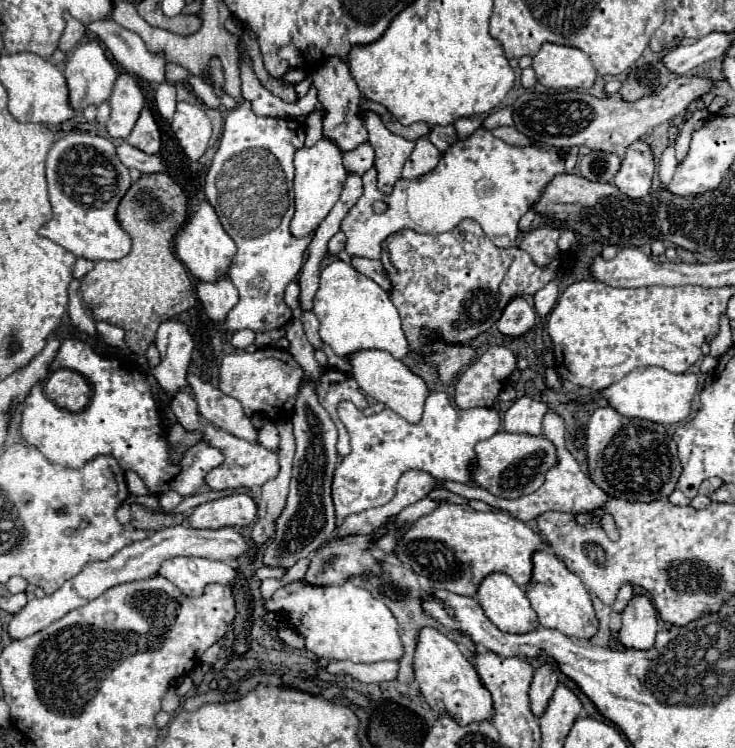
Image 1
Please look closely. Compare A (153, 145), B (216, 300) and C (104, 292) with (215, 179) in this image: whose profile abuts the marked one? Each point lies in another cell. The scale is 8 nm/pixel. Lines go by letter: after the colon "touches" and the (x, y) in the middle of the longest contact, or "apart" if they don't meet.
A: apart
B: touches (233, 306)
C: apart

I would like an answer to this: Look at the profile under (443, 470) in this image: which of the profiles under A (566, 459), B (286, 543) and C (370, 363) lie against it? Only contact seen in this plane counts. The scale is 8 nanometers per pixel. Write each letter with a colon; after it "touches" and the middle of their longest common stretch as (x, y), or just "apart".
A: touches (459, 482)
B: touches (331, 492)
C: touches (405, 418)

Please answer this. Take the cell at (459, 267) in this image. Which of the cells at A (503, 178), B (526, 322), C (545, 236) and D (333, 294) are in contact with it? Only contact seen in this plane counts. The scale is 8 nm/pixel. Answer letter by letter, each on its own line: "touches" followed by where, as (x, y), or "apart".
A: touches (445, 232)
B: touches (507, 304)
C: touches (533, 260)
D: touches (400, 320)

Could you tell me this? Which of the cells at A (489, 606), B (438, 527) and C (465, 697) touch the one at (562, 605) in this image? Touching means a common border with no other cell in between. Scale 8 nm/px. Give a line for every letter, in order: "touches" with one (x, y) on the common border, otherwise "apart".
A: touches (531, 606)
B: touches (532, 564)
C: apart

